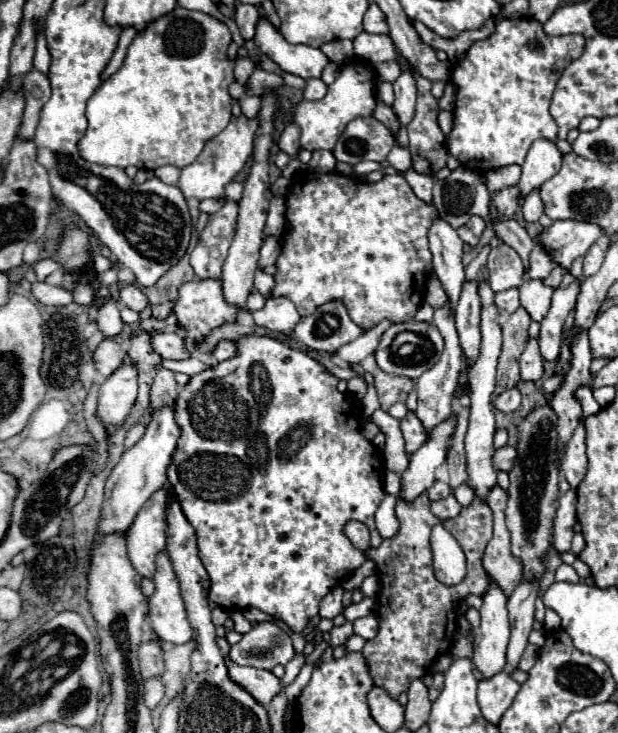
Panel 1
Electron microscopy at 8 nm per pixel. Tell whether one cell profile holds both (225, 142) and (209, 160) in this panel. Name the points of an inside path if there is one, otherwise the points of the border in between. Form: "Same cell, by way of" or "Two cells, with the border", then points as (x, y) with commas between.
Same cell, by way of (219, 152)

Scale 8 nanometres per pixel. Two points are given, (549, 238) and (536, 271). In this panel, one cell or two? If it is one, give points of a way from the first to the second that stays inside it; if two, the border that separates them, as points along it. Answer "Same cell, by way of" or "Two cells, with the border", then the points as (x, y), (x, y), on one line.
Two cells, with the border (536, 244), (540, 244), (545, 249), (545, 252), (548, 252), (553, 257), (554, 263), (556, 265)

